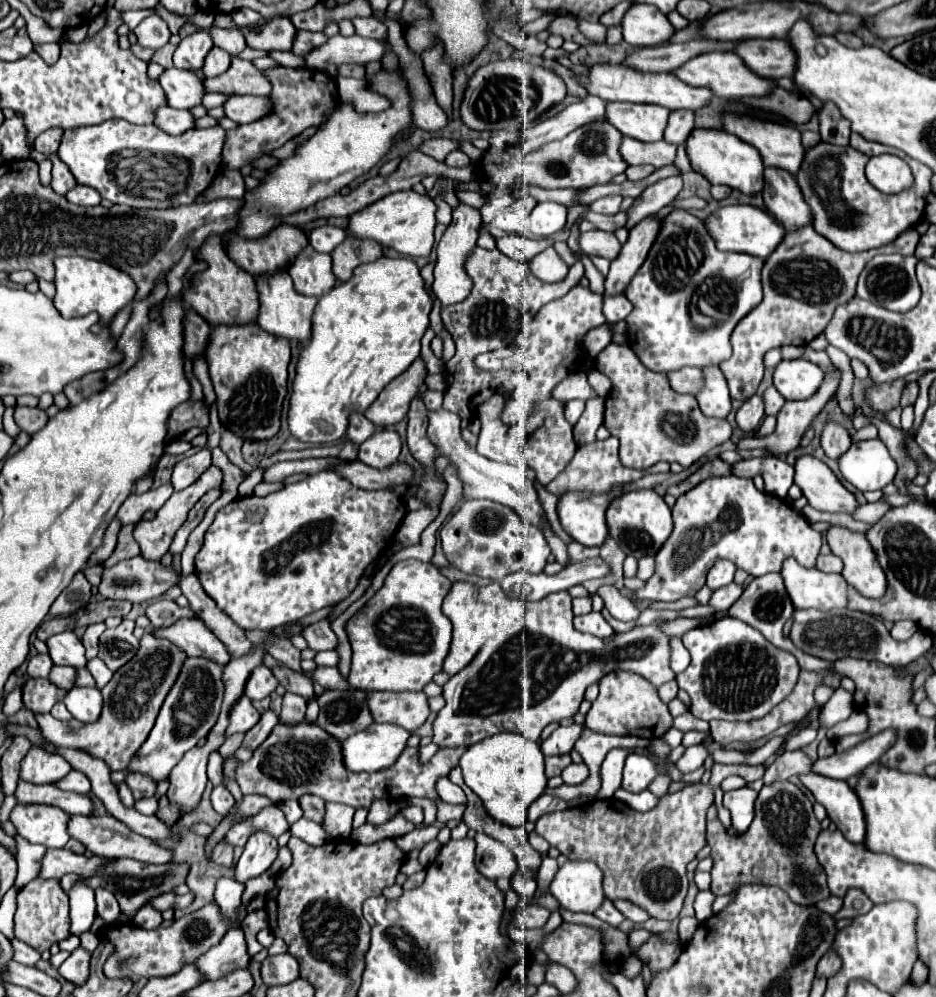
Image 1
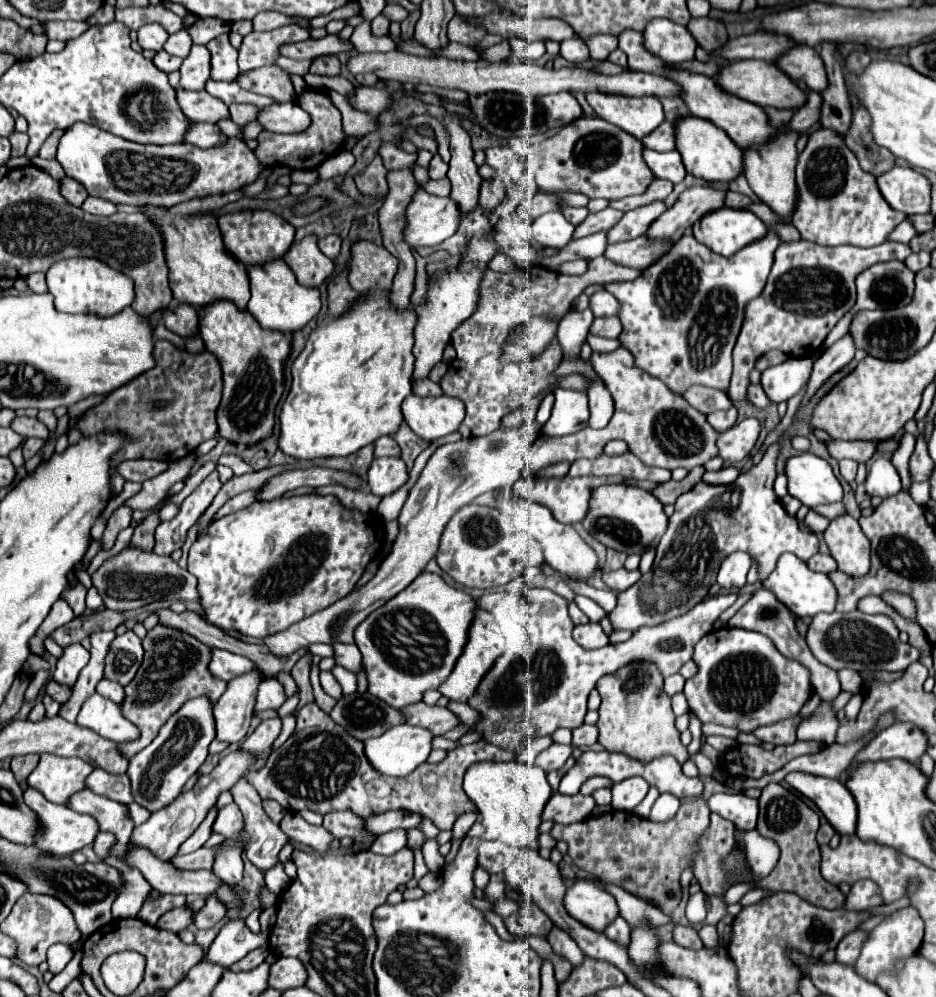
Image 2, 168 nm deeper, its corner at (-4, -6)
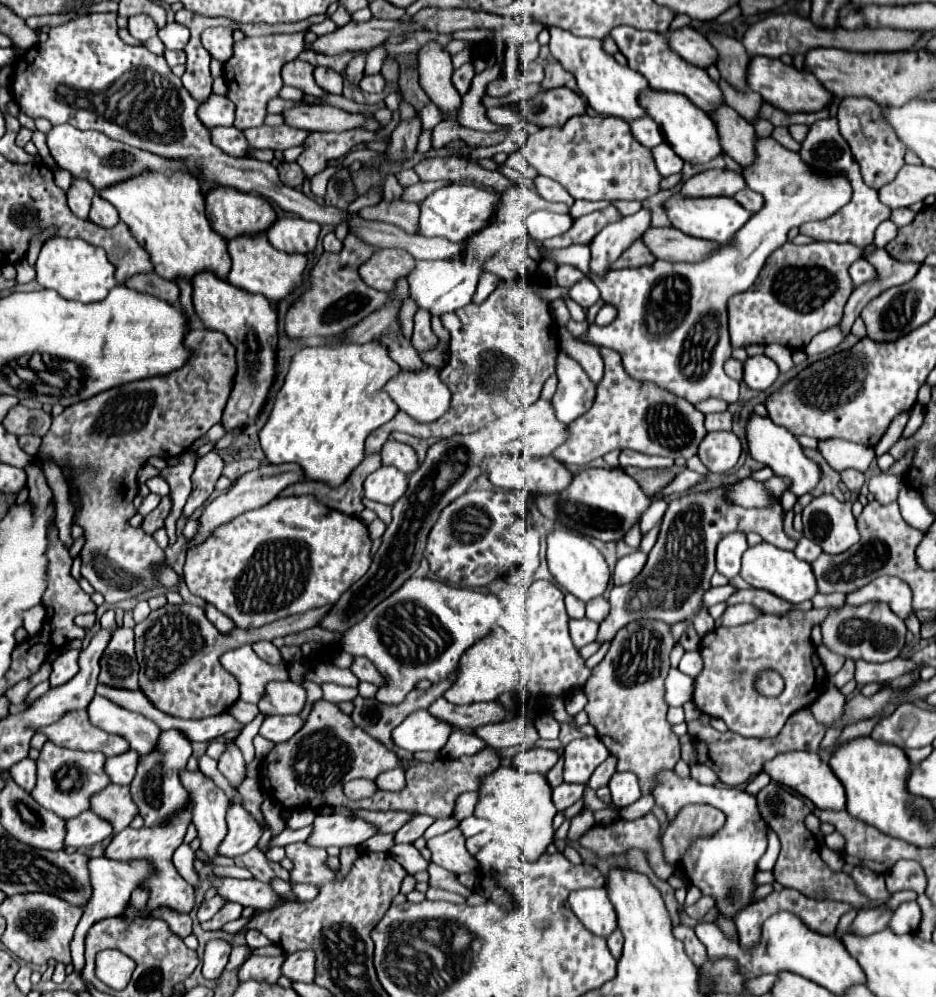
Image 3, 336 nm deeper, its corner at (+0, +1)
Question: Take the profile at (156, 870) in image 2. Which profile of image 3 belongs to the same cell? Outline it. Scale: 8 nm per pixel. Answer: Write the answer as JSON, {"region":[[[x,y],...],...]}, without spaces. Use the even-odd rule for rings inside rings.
{"region":[[[209,877],[213,889],[227,901],[247,905],[253,909],[273,909],[277,905],[277,893],[257,879],[235,879],[235,877]]]}

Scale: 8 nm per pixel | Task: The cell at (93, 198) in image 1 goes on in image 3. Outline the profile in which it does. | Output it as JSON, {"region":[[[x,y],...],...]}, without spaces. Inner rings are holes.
{"region":[[[95,193],[91,211],[89,211],[89,221],[97,223],[101,227],[113,227],[119,223],[119,215],[117,215],[117,209],[111,207],[109,201],[105,201],[99,193]]]}

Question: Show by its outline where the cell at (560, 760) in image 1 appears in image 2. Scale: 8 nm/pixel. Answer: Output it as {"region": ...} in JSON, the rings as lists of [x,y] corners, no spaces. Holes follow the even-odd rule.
{"region":[[[569,758],[569,762],[563,766],[563,768],[559,768],[559,770],[555,770],[555,772],[549,772],[547,774],[547,780],[549,780],[549,784],[551,784],[551,788],[557,792],[557,788],[559,788],[559,782],[561,782],[561,776],[571,768],[575,764],[575,760],[573,758]]]}

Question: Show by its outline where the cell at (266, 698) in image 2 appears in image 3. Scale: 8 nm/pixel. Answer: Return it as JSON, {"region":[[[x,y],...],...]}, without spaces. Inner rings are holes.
{"region":[[[273,681],[259,699],[259,711],[267,715],[297,715],[305,705],[305,689],[293,681]]]}

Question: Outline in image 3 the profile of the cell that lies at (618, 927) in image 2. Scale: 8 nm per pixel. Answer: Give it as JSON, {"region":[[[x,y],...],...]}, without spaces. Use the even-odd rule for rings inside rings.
{"region":[[[615,929],[609,937],[607,937],[607,945],[609,945],[609,951],[615,959],[621,957],[621,949],[623,949],[623,935],[621,935],[621,929]]]}

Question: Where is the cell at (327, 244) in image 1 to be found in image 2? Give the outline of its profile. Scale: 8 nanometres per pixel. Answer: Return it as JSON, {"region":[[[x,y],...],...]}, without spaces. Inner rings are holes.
{"region":[[[325,236],[319,240],[319,248],[325,252],[325,256],[329,256],[333,260],[341,250],[341,238],[339,236]]]}

